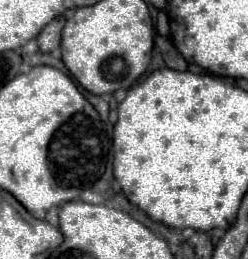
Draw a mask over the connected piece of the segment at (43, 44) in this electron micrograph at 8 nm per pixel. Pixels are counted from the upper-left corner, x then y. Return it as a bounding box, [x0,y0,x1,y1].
[37,17,65,53]

